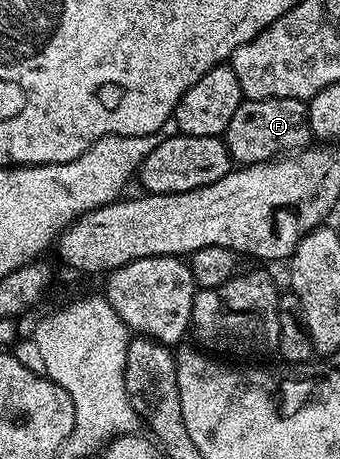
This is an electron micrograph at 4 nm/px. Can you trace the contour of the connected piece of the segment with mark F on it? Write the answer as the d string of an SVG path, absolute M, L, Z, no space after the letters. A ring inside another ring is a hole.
M257 99L243 100L237 107L233 119L229 119L229 127L225 134L227 149L231 152L232 162L240 166L256 165L262 161L273 161L299 150L308 148L313 138L309 127L307 102L297 99Z

